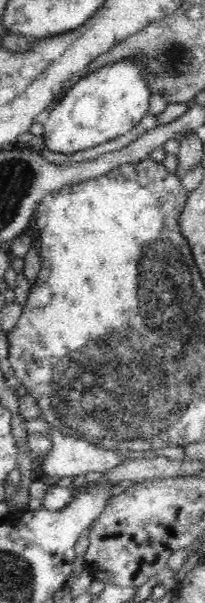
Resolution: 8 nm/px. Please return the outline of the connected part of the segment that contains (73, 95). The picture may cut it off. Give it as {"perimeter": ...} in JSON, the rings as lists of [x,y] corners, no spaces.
{"perimeter":[[[122,59],[86,74],[62,95],[44,123],[45,146],[54,153],[70,155],[132,131],[148,111],[152,93],[145,80],[145,65],[139,59]]]}

